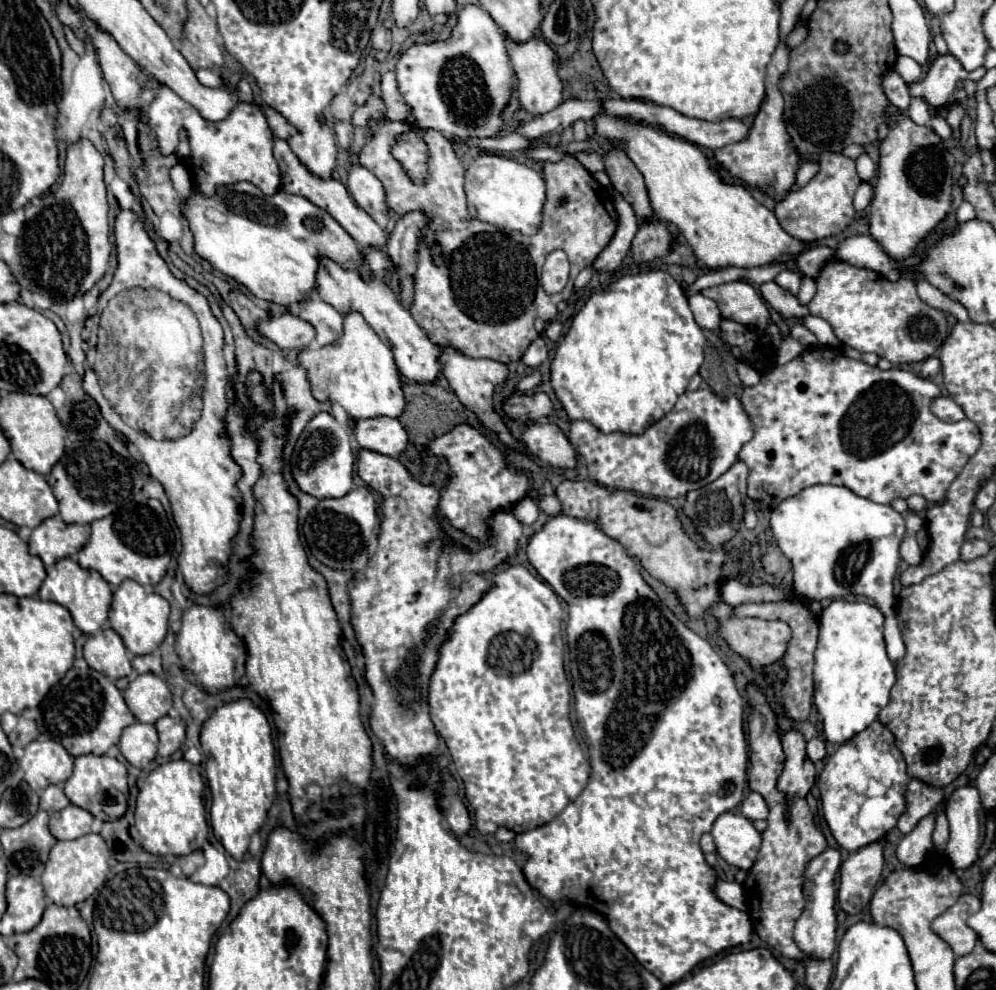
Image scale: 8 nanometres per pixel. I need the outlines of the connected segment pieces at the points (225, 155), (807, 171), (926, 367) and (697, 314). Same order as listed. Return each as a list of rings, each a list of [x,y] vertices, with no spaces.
[[[162,85],[160,95],[152,99],[146,111],[150,117],[150,125],[154,127],[156,139],[162,147],[162,153],[166,155],[176,149],[176,137],[180,127],[188,129],[192,149],[188,169],[192,169],[190,171],[192,183],[204,197],[212,197],[220,187],[240,181],[250,181],[252,185],[260,187],[264,195],[274,195],[280,189],[280,169],[272,155],[272,131],[260,107],[252,107],[252,103],[240,103],[238,123],[232,121],[212,123],[206,121],[190,103],[180,99],[172,89]]]
[[[806,161],[806,163],[800,167],[800,171],[798,171],[798,175],[796,175],[796,183],[794,183],[792,189],[804,187],[818,171],[820,171],[820,163],[818,163],[818,161]]]
[[[930,357],[930,359],[926,359],[924,365],[922,365],[922,377],[932,377],[932,375],[936,375],[940,369],[942,369],[940,359],[938,359],[938,357]]]
[[[696,293],[696,295],[688,297],[688,303],[690,303],[690,309],[692,309],[696,323],[702,329],[718,329],[722,317],[720,317],[720,311],[712,299]]]

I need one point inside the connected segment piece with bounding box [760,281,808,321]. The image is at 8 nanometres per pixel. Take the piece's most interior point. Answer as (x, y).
(783, 301)

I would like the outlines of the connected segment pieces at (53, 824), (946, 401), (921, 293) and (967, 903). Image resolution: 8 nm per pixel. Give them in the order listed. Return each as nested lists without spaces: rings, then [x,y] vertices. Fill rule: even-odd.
[[[68,805],[64,811],[58,811],[50,817],[50,833],[56,839],[78,839],[90,833],[92,815],[82,807]]]
[[[936,397],[932,403],[930,403],[930,411],[940,417],[942,421],[960,421],[964,419],[964,411],[960,409],[960,405],[952,399],[952,397]]]
[[[918,281],[918,283],[916,283],[916,289],[918,289],[918,297],[920,297],[924,303],[928,303],[930,307],[936,307],[936,309],[942,309],[942,311],[946,311],[946,313],[952,313],[958,321],[968,321],[966,309],[964,309],[960,303],[952,301],[950,297],[946,297],[944,293],[940,293],[938,289],[934,289],[930,283]]]
[[[962,895],[950,909],[932,921],[934,933],[938,933],[954,951],[956,957],[966,955],[974,949],[978,935],[966,925],[966,917],[980,909],[980,899],[976,895]]]

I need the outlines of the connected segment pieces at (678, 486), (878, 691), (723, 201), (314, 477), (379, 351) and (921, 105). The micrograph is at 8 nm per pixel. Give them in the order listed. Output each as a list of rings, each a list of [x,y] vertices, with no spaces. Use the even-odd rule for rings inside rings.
[[[698,389],[686,391],[674,409],[648,427],[644,435],[606,435],[588,421],[572,421],[568,439],[584,457],[588,473],[596,483],[656,499],[672,499],[700,489],[728,471],[740,447],[752,439],[752,433],[740,399],[720,399],[710,389]]]
[[[832,601],[820,615],[820,637],[814,653],[814,705],[824,719],[824,735],[830,743],[846,743],[858,731],[866,729],[890,699],[890,689],[896,681],[894,665],[886,655],[884,615],[880,609],[862,601]]]
[[[594,117],[596,131],[610,141],[622,141],[628,157],[646,179],[652,211],[658,219],[674,223],[690,241],[698,267],[768,267],[784,255],[800,255],[812,247],[784,231],[776,215],[758,203],[742,185],[724,183],[708,163],[708,157],[692,143],[680,137],[658,133],[652,127],[622,121],[618,117]]]
[[[318,413],[314,419],[310,419],[292,453],[292,475],[304,493],[318,499],[342,497],[354,489],[354,453],[350,429],[338,423],[330,413]]]
[[[360,313],[344,315],[344,335],[334,345],[306,347],[298,357],[312,383],[312,393],[320,401],[340,403],[350,417],[376,419],[376,417],[400,417],[404,411],[404,393],[400,371],[396,367],[390,347],[368,327]]]
[[[912,97],[912,103],[910,103],[910,107],[908,107],[908,115],[910,115],[910,119],[914,121],[914,123],[918,123],[918,125],[928,125],[928,121],[930,121],[930,117],[932,117],[932,113],[930,113],[930,107],[924,103],[924,99],[920,99],[920,97]]]

